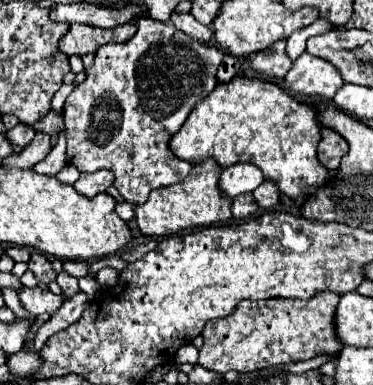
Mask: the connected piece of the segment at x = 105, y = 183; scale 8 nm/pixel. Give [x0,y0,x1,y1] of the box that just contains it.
[75,170,113,198]

